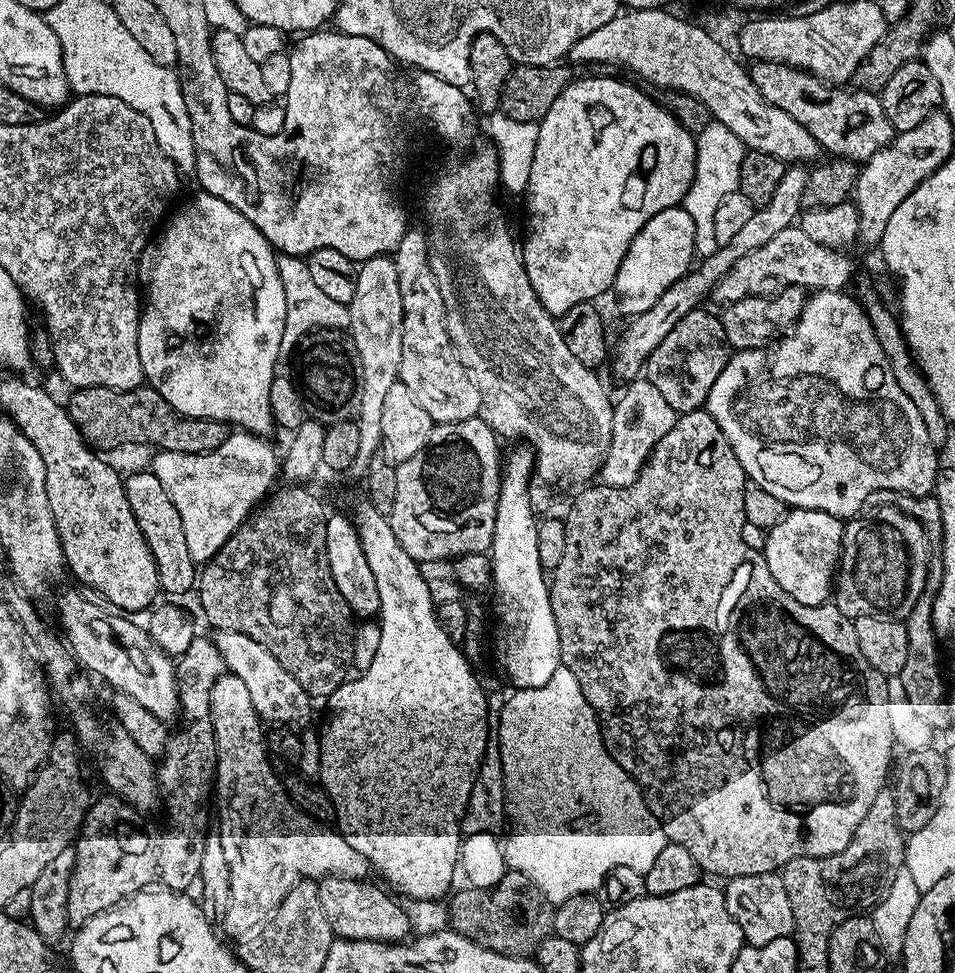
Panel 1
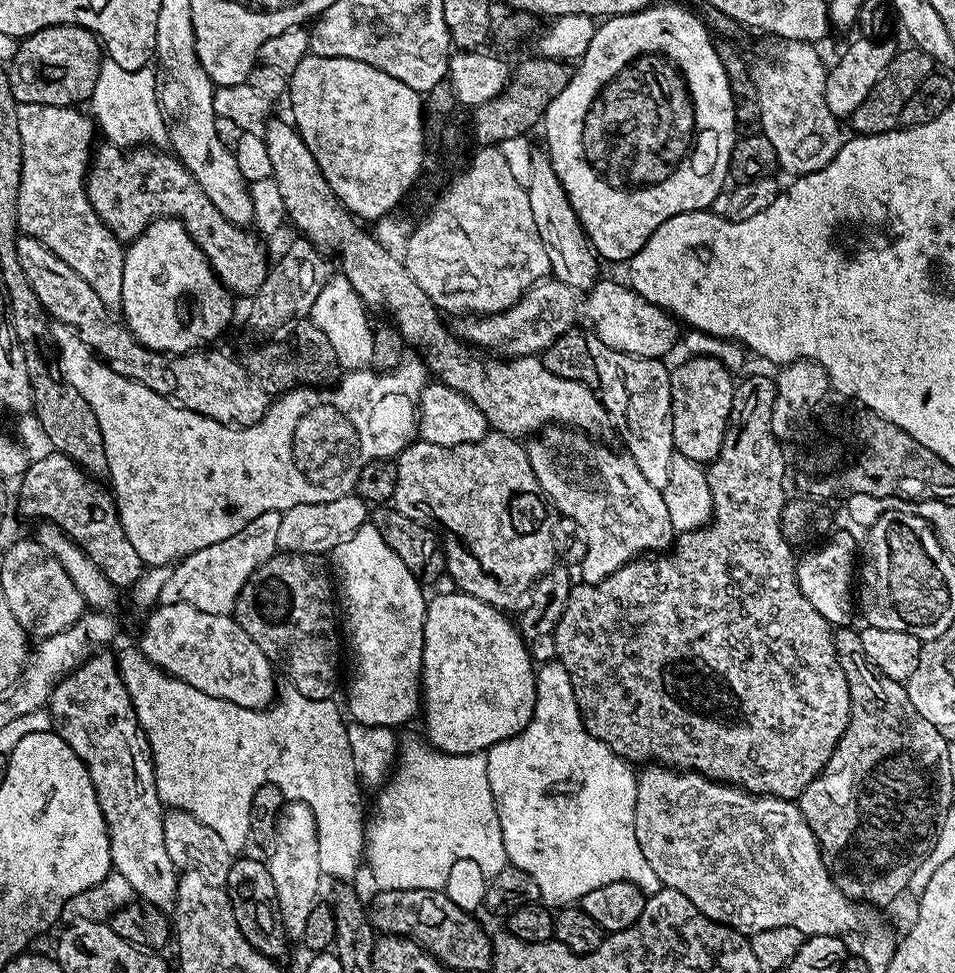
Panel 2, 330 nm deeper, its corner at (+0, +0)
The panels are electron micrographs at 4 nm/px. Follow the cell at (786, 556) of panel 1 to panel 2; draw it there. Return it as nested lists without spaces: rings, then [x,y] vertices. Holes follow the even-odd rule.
[[[839,530],[833,531],[823,543],[799,557],[796,566],[798,586],[806,602],[810,602],[810,606],[814,606],[814,610],[818,610],[818,614],[822,614],[822,618],[826,618],[833,626],[848,626],[853,623],[854,565],[857,560],[855,538],[850,533]]]

